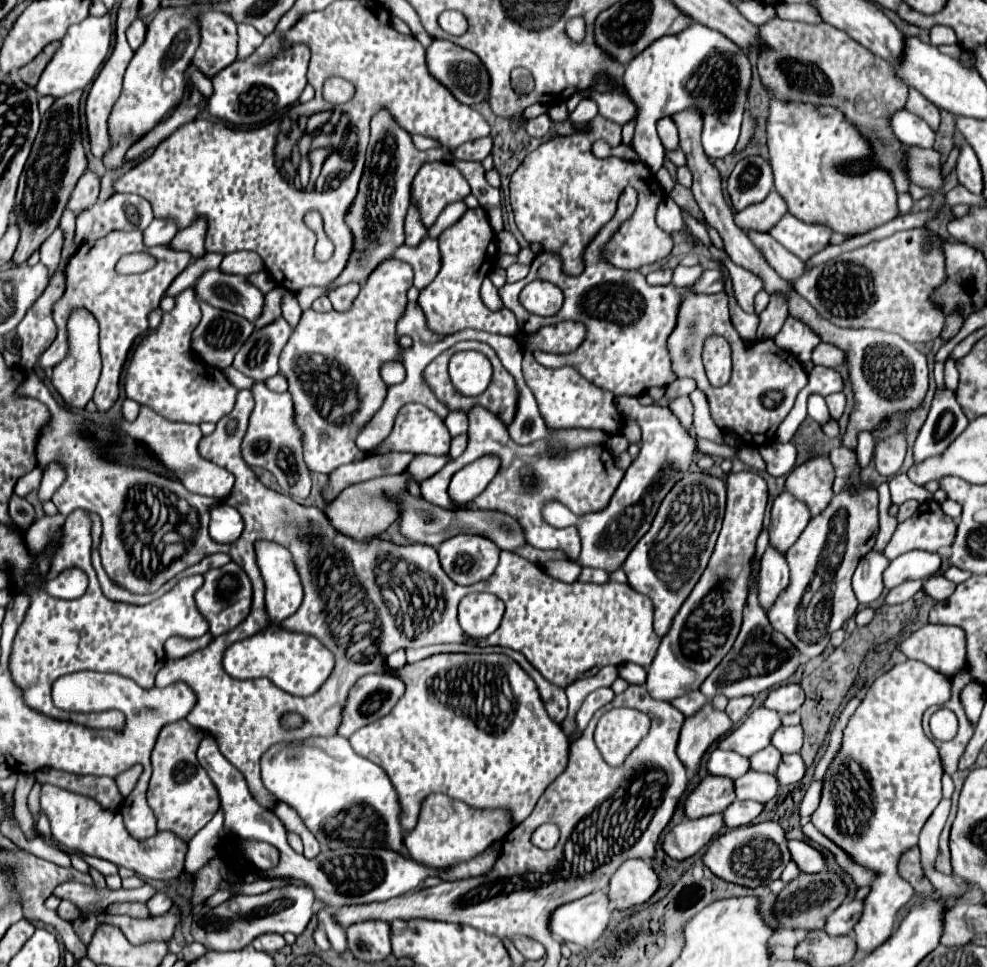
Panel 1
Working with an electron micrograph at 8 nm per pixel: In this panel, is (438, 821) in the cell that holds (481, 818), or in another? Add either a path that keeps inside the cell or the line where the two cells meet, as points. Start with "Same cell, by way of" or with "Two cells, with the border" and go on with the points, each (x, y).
Same cell, by way of (462, 832), (454, 834)

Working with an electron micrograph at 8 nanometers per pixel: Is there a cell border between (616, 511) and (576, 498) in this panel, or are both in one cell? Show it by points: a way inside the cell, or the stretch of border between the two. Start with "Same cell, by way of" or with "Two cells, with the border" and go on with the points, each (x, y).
Two cells, with the border (549, 502), (559, 501), (572, 513), (579, 516), (598, 512), (600, 509), (605, 509), (606, 505), (609, 505), (610, 499), (618, 488), (619, 483)

